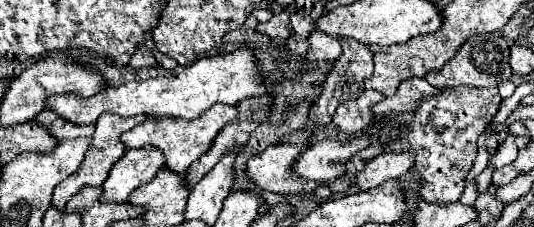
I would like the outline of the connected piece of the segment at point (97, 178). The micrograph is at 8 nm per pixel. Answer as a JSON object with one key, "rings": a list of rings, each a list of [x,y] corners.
{"rings":[[[101,114],[101,118],[97,120],[97,130],[93,134],[93,142],[91,142],[91,148],[87,150],[85,154],[85,160],[81,162],[81,166],[77,168],[75,174],[71,174],[69,178],[65,178],[63,182],[59,182],[55,186],[55,192],[53,192],[53,206],[59,206],[59,208],[65,208],[65,204],[69,202],[69,198],[73,194],[77,194],[77,190],[81,190],[81,186],[101,186],[109,174],[109,170],[113,168],[113,164],[125,154],[125,144],[119,140],[119,136],[127,130],[131,130],[133,126],[137,126],[139,122],[145,122],[145,114],[141,114],[141,118],[121,118],[117,114]]]}

